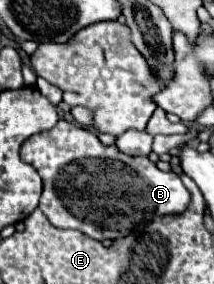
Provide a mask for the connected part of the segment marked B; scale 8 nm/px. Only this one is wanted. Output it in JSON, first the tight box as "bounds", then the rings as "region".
{"bounds":[21,121,191,241],"region":[[[59,121],[53,129],[29,137],[29,139],[23,143],[23,147],[21,147],[21,157],[23,157],[23,161],[31,163],[31,165],[37,169],[37,173],[41,175],[41,179],[43,179],[43,195],[41,195],[39,209],[45,213],[45,217],[51,221],[51,225],[55,225],[55,227],[59,227],[59,229],[77,229],[77,231],[81,231],[81,233],[85,233],[87,237],[97,239],[97,241],[103,241],[103,239],[119,239],[119,237],[131,235],[133,231],[135,231],[135,233],[141,233],[141,231],[153,221],[153,217],[183,213],[183,211],[187,209],[189,201],[191,201],[191,193],[189,193],[187,187],[181,183],[179,175],[175,175],[173,171],[163,173],[163,171],[159,171],[159,169],[155,167],[155,163],[151,163],[147,157],[131,157],[131,155],[121,153],[115,145],[103,145],[103,143],[97,139],[97,133],[95,133],[95,131],[77,127],[77,125],[69,123],[69,121]]]}

